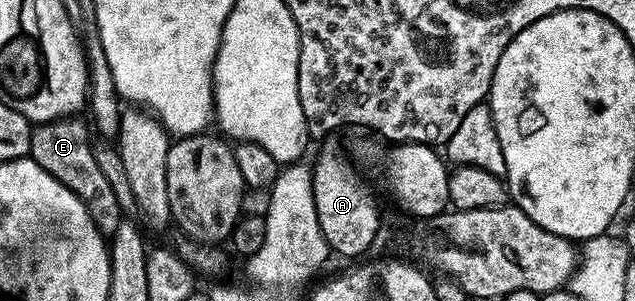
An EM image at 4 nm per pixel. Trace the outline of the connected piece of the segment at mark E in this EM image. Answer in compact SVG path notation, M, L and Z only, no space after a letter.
M82 116L57 118L54 122L35 125L30 131L29 157L33 158L36 164L40 164L40 168L44 168L48 176L60 180L60 184L67 186L81 200L88 216L92 216L92 224L96 224L103 236L113 236L124 220L124 213L116 202L112 185L108 184L104 172L100 172L99 166L96 165L90 134L92 135L91 127Z

